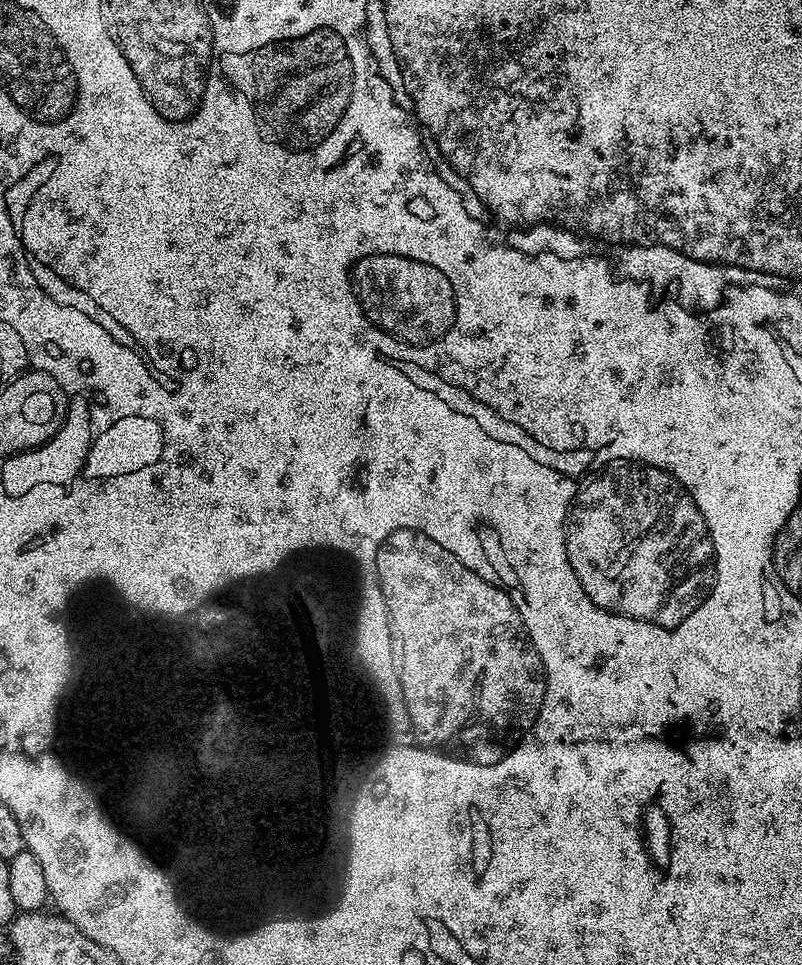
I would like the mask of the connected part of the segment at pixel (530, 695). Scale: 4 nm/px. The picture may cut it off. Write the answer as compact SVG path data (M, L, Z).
M404 528L401 532L390 534L384 544L376 551L376 577L380 583L380 597L386 602L388 624L392 628L395 651L398 653L398 671L400 673L400 696L404 700L404 708L408 711L408 720L412 723L412 732L417 736L425 749L435 750L440 754L451 754L461 760L472 760L476 764L493 764L502 756L508 755L525 736L529 735L536 716L544 701L544 664L540 661L538 650L528 639L528 632L520 617L520 612L508 593L496 584L486 582L486 578L478 578L474 570L462 566L450 550L442 550L434 538L421 532Z

